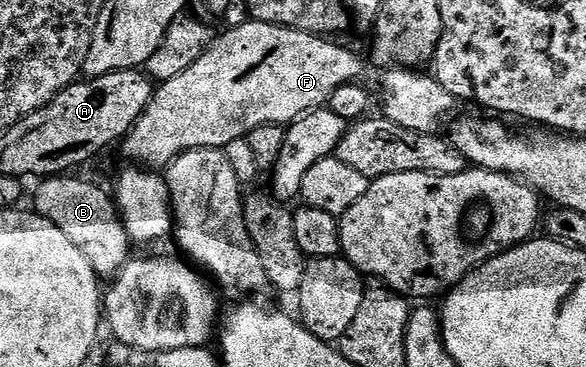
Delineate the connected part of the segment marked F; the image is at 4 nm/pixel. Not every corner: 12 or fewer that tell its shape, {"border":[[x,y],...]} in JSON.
{"border":[[245,19],[159,85],[122,147],[164,170],[325,107],[364,64]]}

